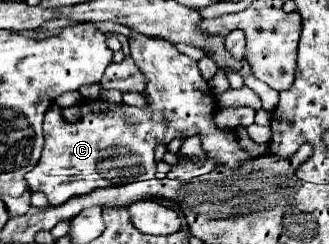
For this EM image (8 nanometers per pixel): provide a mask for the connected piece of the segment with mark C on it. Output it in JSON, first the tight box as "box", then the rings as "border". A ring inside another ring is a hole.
{"box":[25,29,249,205],"border":[[[133,29],[129,47],[135,65],[147,77],[145,95],[151,103],[147,109],[117,109],[117,105],[97,99],[81,103],[81,119],[77,123],[67,123],[59,107],[51,107],[45,113],[43,155],[35,169],[25,175],[25,181],[31,191],[43,191],[51,205],[61,205],[61,201],[85,195],[97,187],[115,187],[153,179],[153,149],[157,143],[167,145],[173,137],[201,133],[207,155],[231,169],[249,159],[249,153],[239,147],[233,131],[221,131],[213,125],[215,97],[199,73],[197,61],[179,53],[171,41],[141,35]]]}

